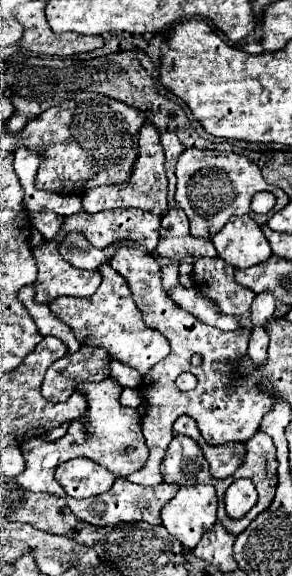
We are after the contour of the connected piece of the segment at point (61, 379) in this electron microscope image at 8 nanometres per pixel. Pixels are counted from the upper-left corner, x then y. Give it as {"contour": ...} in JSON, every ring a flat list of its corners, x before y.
{"contour":[[82,345,76,353,70,353,62,359,58,359,46,373,46,379,42,383,42,395,52,401,52,403,60,403,60,401,68,401,68,397,74,393,74,387,82,381,104,381,106,377,110,377,110,355,108,351,100,349,100,347,90,347,90,345]]}

